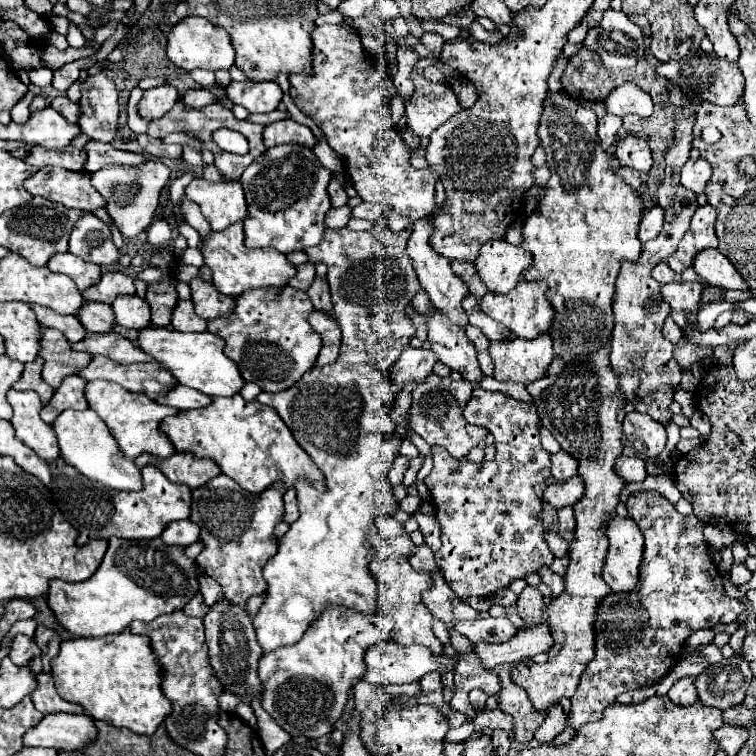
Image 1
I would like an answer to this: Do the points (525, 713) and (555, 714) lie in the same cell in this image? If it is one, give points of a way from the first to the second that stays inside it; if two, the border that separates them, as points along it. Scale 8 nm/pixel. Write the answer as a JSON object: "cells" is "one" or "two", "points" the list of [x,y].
{"cells":"two","points":[[534,738],[535,732],[538,731],[538,729],[542,726],[542,723],[544,722],[545,712]]}

